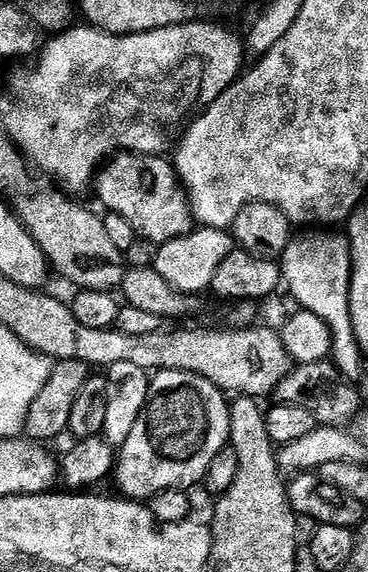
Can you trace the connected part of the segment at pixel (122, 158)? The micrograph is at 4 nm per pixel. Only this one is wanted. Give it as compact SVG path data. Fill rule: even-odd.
M117 155L102 166L93 189L99 192L99 201L104 205L107 213L121 215L126 219L129 227L144 241L151 241L155 246L169 243L173 239L181 239L189 235L193 228L193 214L191 202L187 196L183 182L176 173L174 164L166 156L149 157L146 155Z

